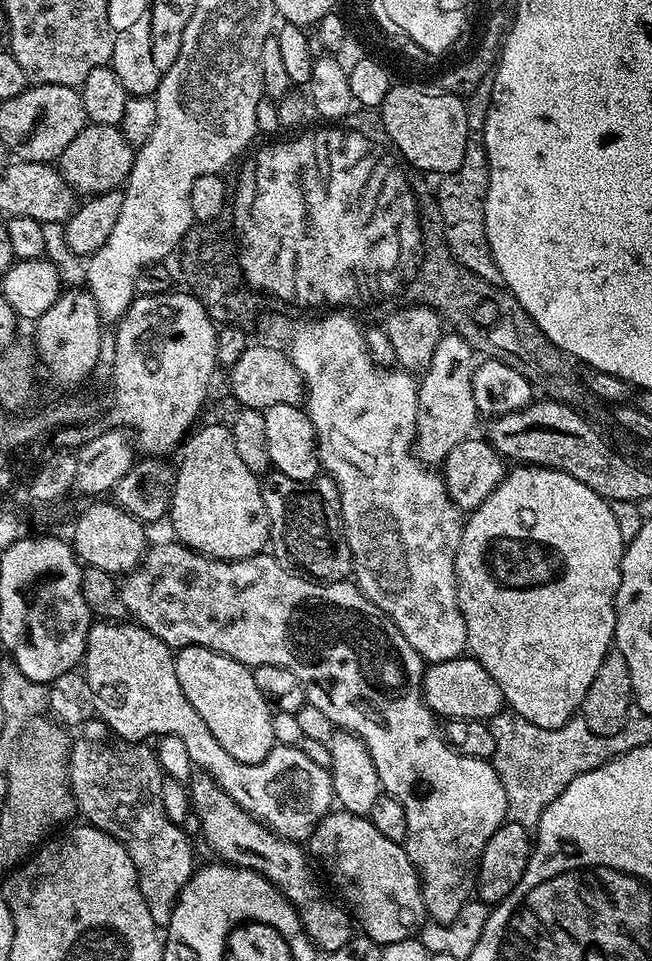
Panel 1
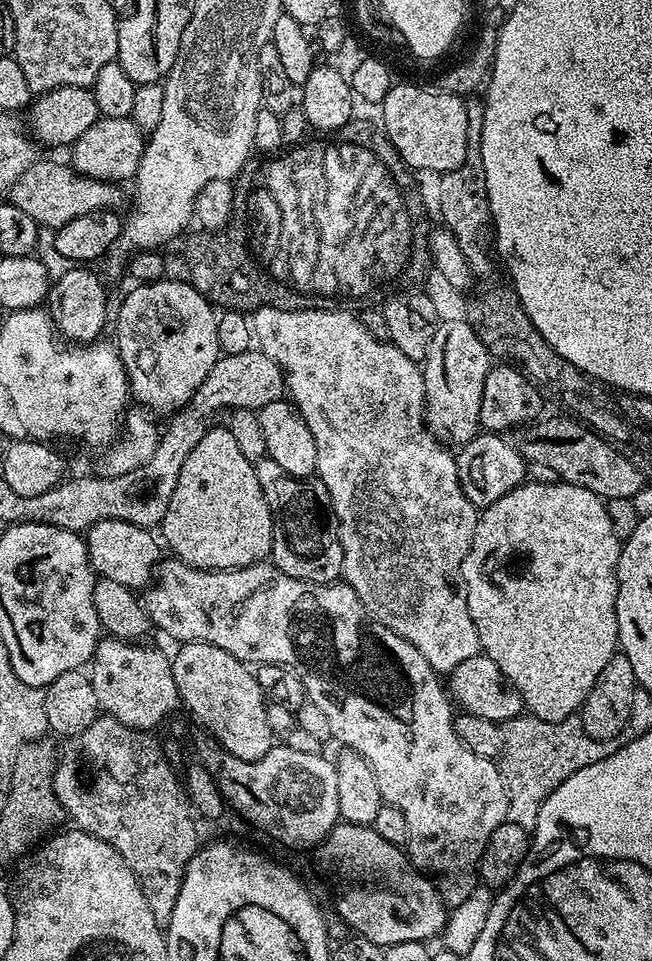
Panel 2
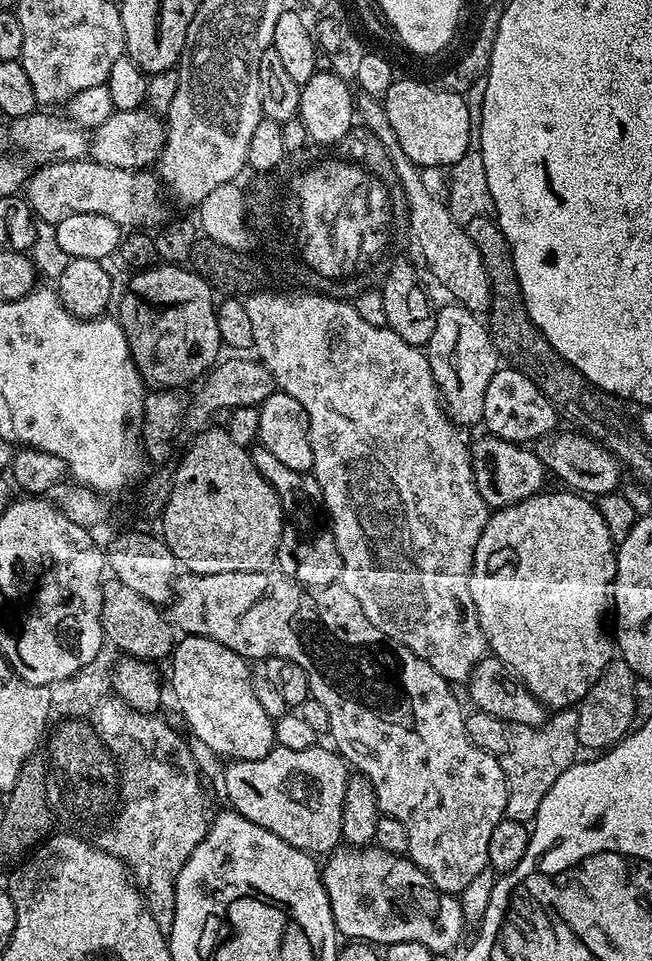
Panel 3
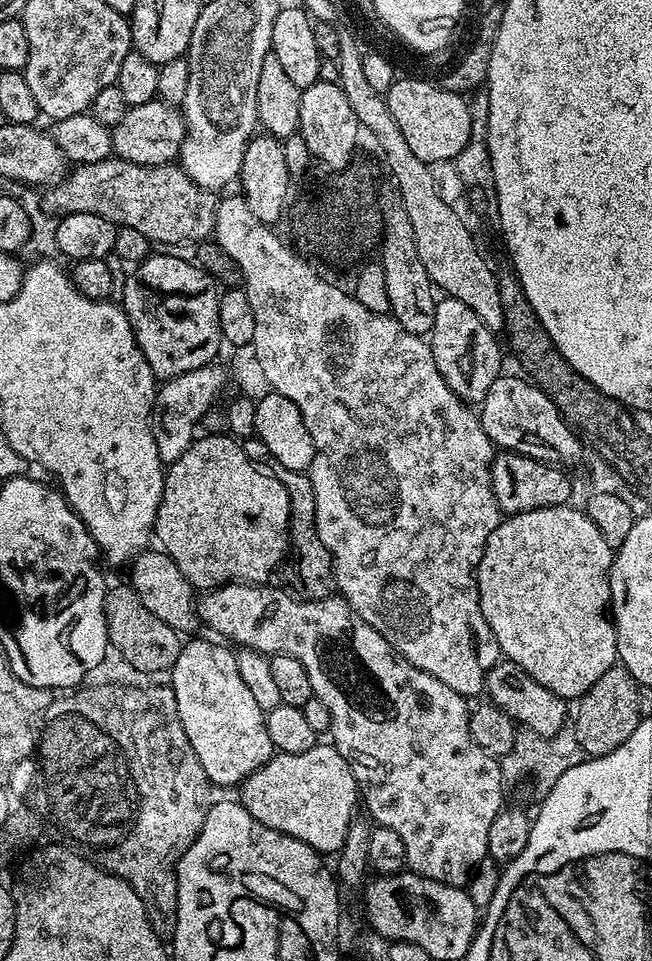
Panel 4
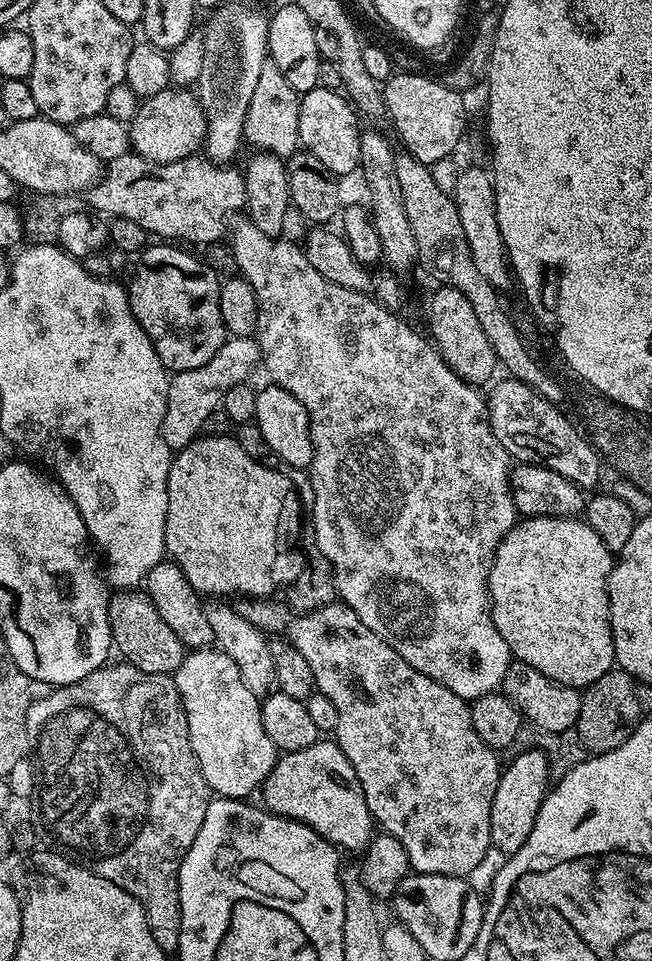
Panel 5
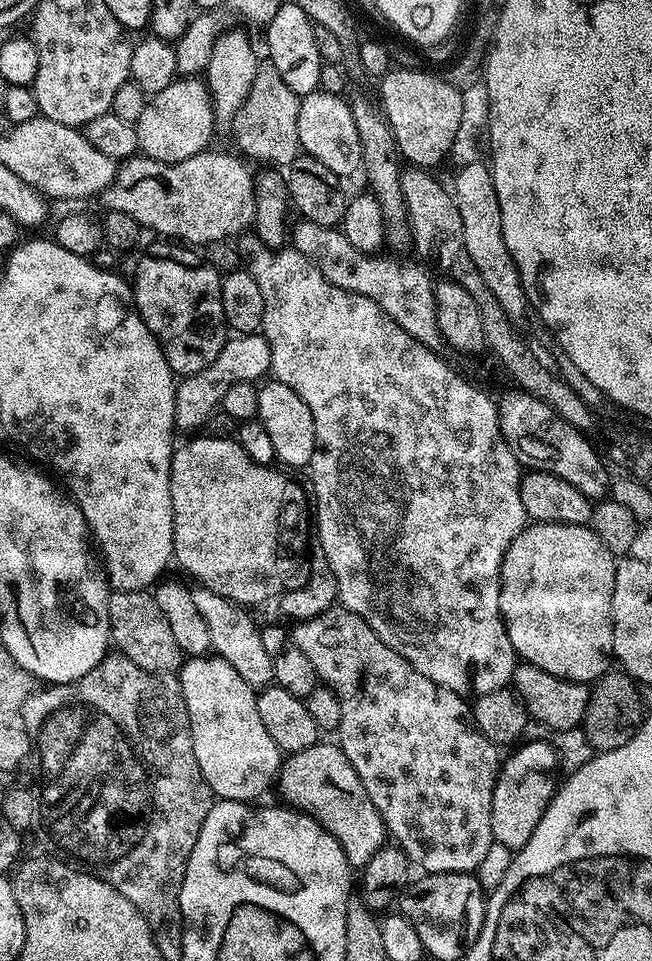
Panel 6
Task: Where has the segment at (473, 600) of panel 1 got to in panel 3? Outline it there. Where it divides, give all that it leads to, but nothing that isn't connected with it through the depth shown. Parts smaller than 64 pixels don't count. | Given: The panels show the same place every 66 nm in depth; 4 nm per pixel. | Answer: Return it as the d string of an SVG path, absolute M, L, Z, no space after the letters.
M541 490L536 496L526 498L517 504L508 504L504 508L497 508L491 513L486 522L486 526L482 530L482 534L478 538L478 546L474 550L474 558L472 559L472 573L470 574L470 598L474 598L474 610L478 610L478 622L482 626L482 634L488 643L488 652L499 658L506 665L509 672L516 677L520 683L525 684L530 690L530 694L534 694L534 698L538 698L548 710L563 710L579 705L580 699L590 690L590 686L594 686L594 682L598 682L598 678L602 674L602 670L606 670L606 666L614 659L614 640L610 635L610 628L604 625L604 615L610 612L610 597L614 592L614 581L616 579L616 549L617 545L610 538L610 530L606 530L606 522L602 522L602 514L598 514L595 503L587 495L574 492L571 490L560 490L564 492L548 492L549 490Z

